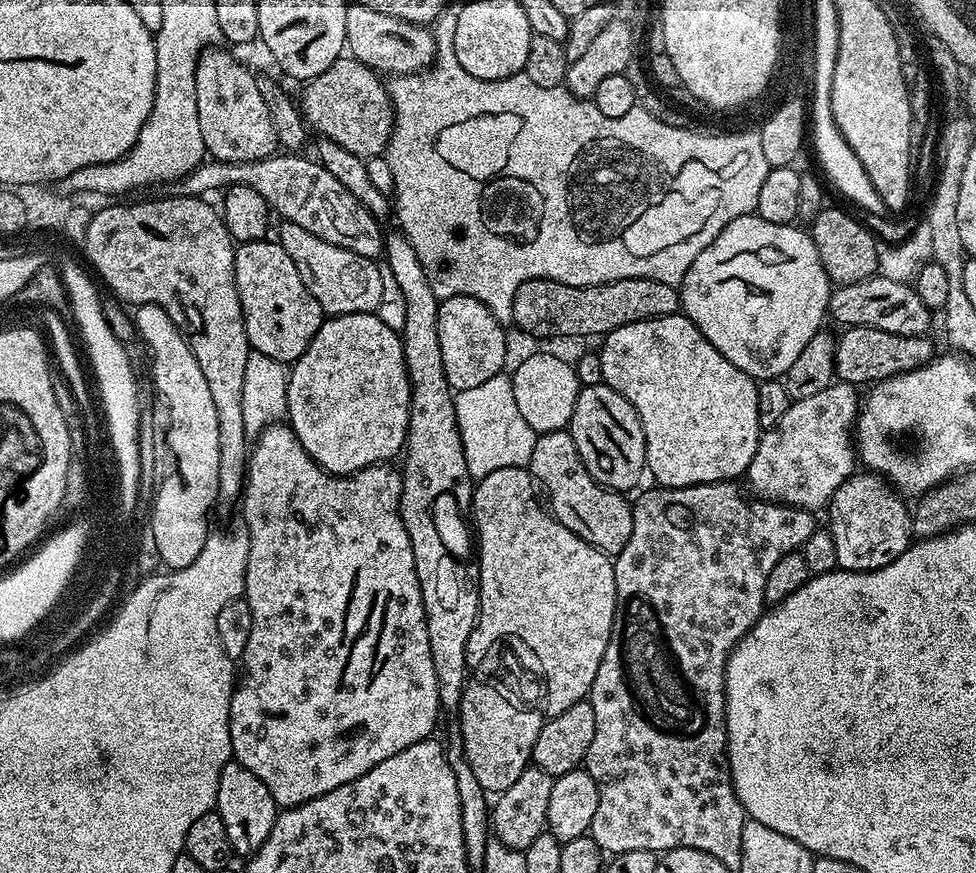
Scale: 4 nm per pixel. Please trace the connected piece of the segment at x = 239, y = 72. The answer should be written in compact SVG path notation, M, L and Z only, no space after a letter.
M214 46L206 50L198 60L196 67L196 93L198 94L198 127L202 129L202 142L204 143L205 153L212 160L225 160L226 162L246 163L248 161L266 159L277 151L276 135L274 134L274 126L270 123L270 110L266 106L266 102L262 102L262 93L258 90L258 82L256 81L257 73L251 72L246 65L240 60L235 60L228 52L223 52L223 47Z

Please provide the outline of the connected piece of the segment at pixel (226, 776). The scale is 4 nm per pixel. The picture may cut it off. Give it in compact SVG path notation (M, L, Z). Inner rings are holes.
M229 762L222 766L222 774L218 778L218 794L216 795L215 812L222 818L226 825L226 838L230 838L230 846L233 853L238 857L251 857L266 842L270 830L274 826L278 815L278 809L270 790L262 783L262 778L246 766Z

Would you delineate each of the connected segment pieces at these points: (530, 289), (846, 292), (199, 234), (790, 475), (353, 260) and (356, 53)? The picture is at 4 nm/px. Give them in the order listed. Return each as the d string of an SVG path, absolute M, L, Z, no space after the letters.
M534 278L522 282L522 286L518 286L518 290L512 299L512 324L520 327L528 336L537 336L540 340L552 340L555 336L597 336L603 338L609 332L618 330L618 326L626 326L630 322L642 322L643 320L653 320L654 318L662 318L663 316L674 316L681 311L680 294L673 285L666 282L654 282L650 278L622 278L618 282L606 282L598 286L566 286L562 282L554 282L546 278Z
M879 274L866 278L862 282L841 284L833 287L832 297L828 303L828 316L836 319L840 326L857 328L877 328L886 330L886 334L903 336L922 336L932 324L933 309L927 308L918 298L911 283L884 278Z
M173 194L166 195L165 200L144 200L141 204L124 204L128 202L112 202L109 208L101 207L92 213L92 221L86 238L82 242L82 248L88 255L90 263L96 267L95 275L109 288L108 292L117 300L125 305L139 306L142 304L157 304L162 306L162 310L166 310L166 314L170 314L170 318L174 322L174 326L178 326L178 330L186 338L186 342L190 346L190 350L194 354L194 358L198 358L198 366L202 369L202 375L206 378L206 386L210 390L212 401L214 402L214 410L218 413L218 494L216 495L216 503L222 509L228 508L232 503L239 501L243 497L246 481L248 478L248 460L250 457L250 438L246 434L246 422L242 419L242 386L246 382L246 358L250 351L248 347L248 339L246 338L246 326L244 325L244 315L242 314L242 306L238 298L238 286L234 278L234 258L236 257L236 244L232 236L226 230L226 222L223 215L212 204L207 204L207 199L198 196L175 196Z
M833 382L826 390L818 390L818 394L813 394L810 398L802 398L801 400L793 400L786 410L780 421L777 422L772 428L767 429L761 435L758 442L758 450L754 454L754 458L750 462L746 473L746 480L752 483L751 491L755 493L757 497L765 500L775 500L778 504L788 504L791 508L807 508L809 510L817 510L816 508L823 509L827 505L828 501L832 499L834 490L838 490L838 486L842 486L842 482L853 475L858 468L858 455L857 449L854 447L854 432L850 427L855 425L858 415L858 396L856 400L857 389L851 384L845 384L843 382Z
M287 222L280 224L278 242L298 270L306 290L314 294L325 317L345 316L355 312L375 313L382 301L382 278L375 259L360 257L331 242L323 241L308 230Z
M351 3L346 14L345 47L349 55L377 73L387 75L408 75L431 67L435 61L437 39L423 25L406 23L392 15L374 11L372 7Z

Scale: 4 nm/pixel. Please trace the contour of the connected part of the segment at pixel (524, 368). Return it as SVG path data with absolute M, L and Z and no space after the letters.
M546 352L526 357L511 373L514 400L522 418L536 433L563 431L572 420L574 405L582 387L575 365Z

